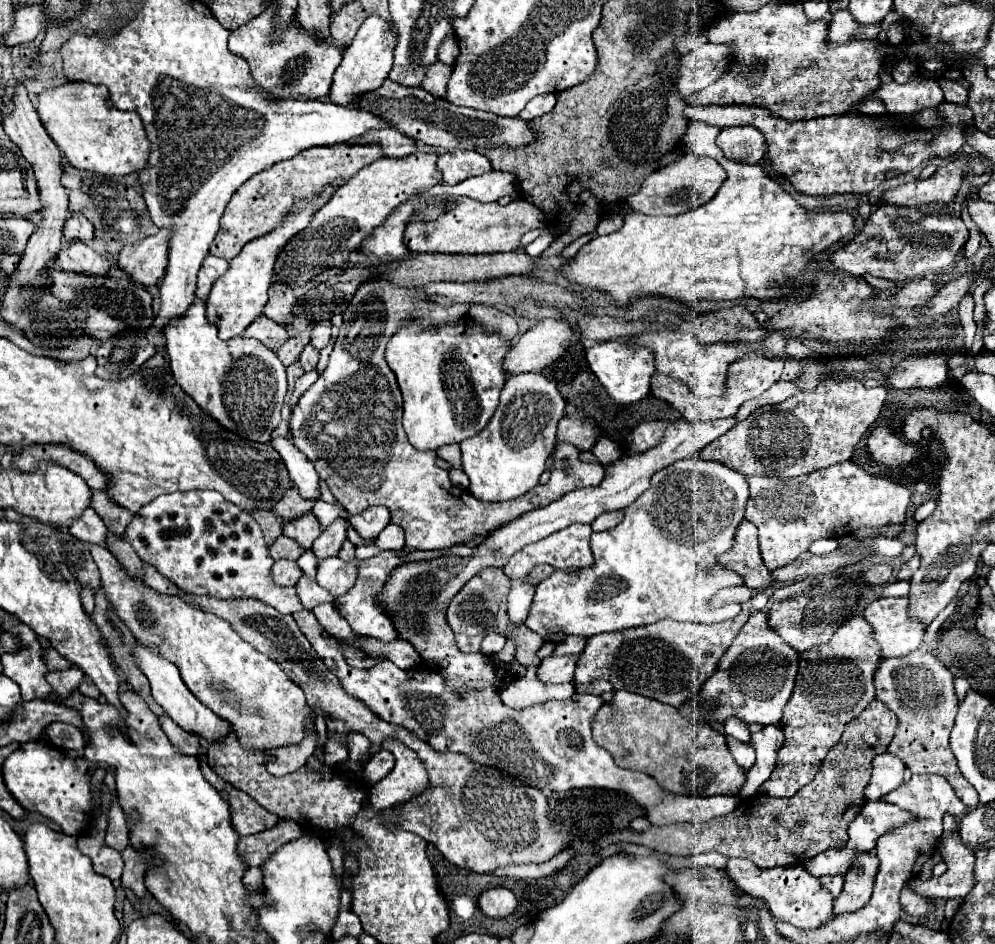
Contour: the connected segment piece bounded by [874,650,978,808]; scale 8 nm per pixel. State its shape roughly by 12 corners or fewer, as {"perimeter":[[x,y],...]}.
{"perimeter":[[926,650],[882,658],[876,698],[898,718],[888,746],[912,774],[948,780],[968,808],[950,732],[952,672]]}

